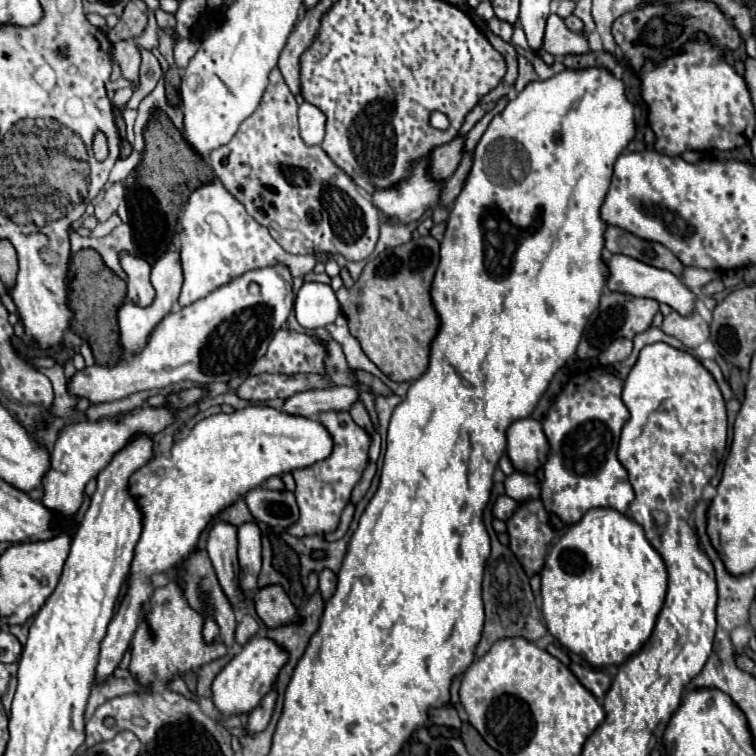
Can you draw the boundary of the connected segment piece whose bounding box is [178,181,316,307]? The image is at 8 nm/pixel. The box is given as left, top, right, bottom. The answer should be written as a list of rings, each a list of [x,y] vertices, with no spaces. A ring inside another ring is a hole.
[[[220,181],[204,185],[190,195],[188,205],[180,217],[178,241],[180,241],[180,263],[182,263],[182,275],[184,275],[182,291],[178,297],[180,307],[186,307],[186,305],[206,297],[214,289],[230,283],[234,277],[238,277],[250,269],[268,267],[274,263],[284,263],[290,267],[294,277],[302,277],[302,275],[310,273],[316,265],[314,255],[286,253],[274,241],[274,237],[268,233],[268,229],[264,225],[256,223],[246,213],[242,203],[238,203],[224,189],[224,185]],[[212,213],[220,215],[224,221],[212,223],[210,221]]]

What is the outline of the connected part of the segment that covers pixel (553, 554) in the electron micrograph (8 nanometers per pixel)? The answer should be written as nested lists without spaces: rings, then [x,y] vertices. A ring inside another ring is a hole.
[[[590,509],[576,525],[572,525],[548,551],[546,561],[544,561],[544,569],[542,569],[542,615],[546,613],[546,627],[548,631],[562,643],[562,647],[566,647],[570,653],[582,657],[584,661],[592,663],[592,665],[622,665],[630,655],[634,655],[636,651],[640,651],[644,647],[644,643],[650,639],[650,633],[654,629],[656,617],[662,609],[664,603],[664,595],[666,595],[666,583],[668,583],[668,575],[666,575],[666,565],[662,561],[662,557],[658,555],[658,551],[648,543],[648,539],[644,537],[642,527],[628,519],[626,515],[622,515],[616,509]]]

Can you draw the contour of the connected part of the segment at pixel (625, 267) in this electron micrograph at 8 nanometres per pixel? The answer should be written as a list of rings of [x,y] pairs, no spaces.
[[[612,255],[606,263],[610,267],[610,279],[608,279],[610,291],[618,291],[618,293],[626,293],[626,295],[634,295],[634,297],[646,297],[646,299],[654,299],[658,303],[666,303],[668,307],[672,307],[682,317],[688,317],[694,311],[696,295],[674,273],[650,267],[642,261],[636,261],[636,259],[626,257],[626,255]]]

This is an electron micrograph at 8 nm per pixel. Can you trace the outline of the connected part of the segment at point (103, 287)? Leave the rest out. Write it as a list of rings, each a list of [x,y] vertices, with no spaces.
[[[82,249],[70,259],[70,307],[74,311],[72,319],[72,331],[82,335],[94,353],[94,359],[98,365],[112,367],[122,357],[124,351],[118,343],[118,307],[126,301],[126,281],[122,281],[114,271],[110,271],[104,263],[98,251],[94,249]]]

